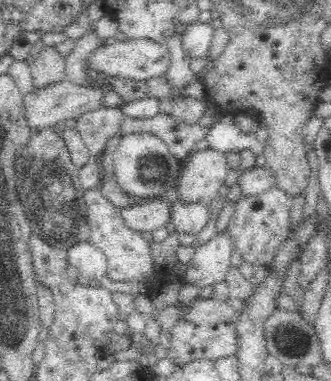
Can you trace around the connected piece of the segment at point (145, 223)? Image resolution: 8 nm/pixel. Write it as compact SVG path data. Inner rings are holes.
M160 198L139 200L139 203L117 207L117 211L123 218L125 226L145 235L162 226L168 226L168 218L171 214L169 203Z

